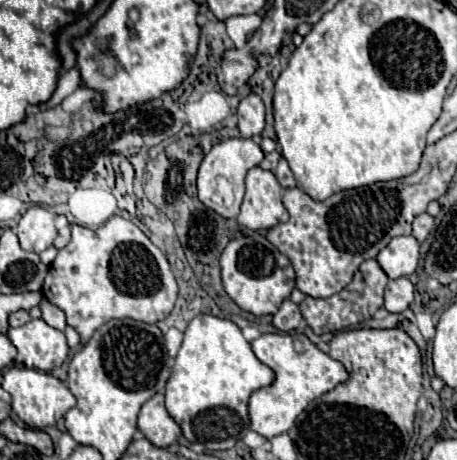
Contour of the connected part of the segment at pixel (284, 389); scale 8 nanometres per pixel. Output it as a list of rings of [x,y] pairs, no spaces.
[[[290,332],[290,334],[262,334],[252,340],[252,350],[260,362],[274,370],[274,382],[266,388],[256,390],[248,400],[250,428],[264,438],[274,438],[282,432],[288,432],[298,414],[318,396],[330,392],[336,384],[344,382],[350,374],[342,362],[330,358],[322,350],[318,350],[306,334]]]

